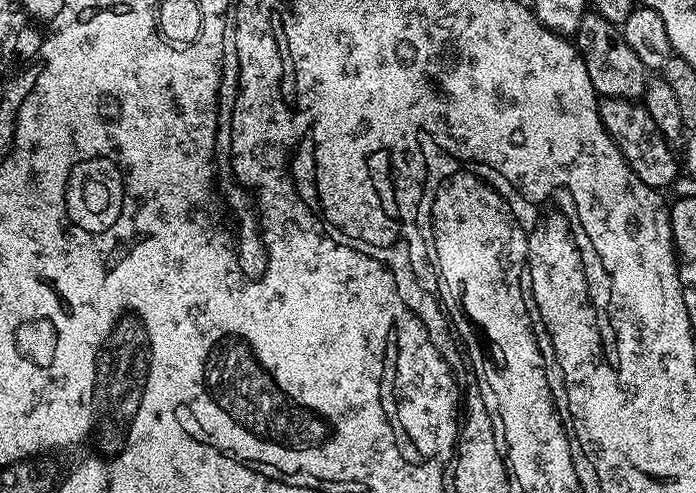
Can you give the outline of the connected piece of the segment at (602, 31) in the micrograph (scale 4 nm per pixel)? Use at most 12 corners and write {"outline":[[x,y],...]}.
{"outline":[[585,11],[574,43],[597,97],[629,102],[650,79],[624,33]]}

